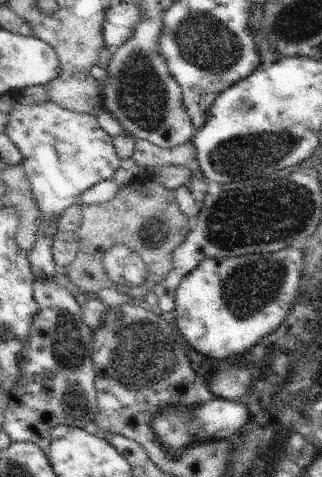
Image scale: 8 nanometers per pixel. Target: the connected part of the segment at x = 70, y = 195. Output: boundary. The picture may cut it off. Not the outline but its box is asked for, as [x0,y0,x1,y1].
[5,100,120,281]

